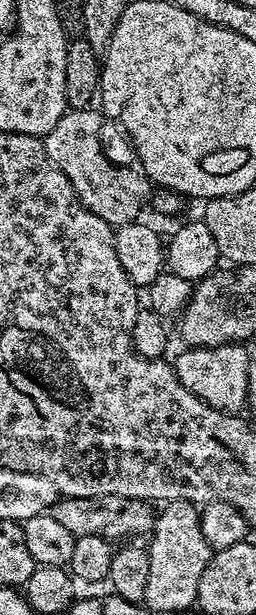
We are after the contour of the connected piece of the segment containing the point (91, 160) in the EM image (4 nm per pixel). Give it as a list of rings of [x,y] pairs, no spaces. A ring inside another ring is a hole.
[[[97,109],[66,110],[59,125],[44,136],[43,142],[48,159],[71,181],[71,189],[75,189],[81,204],[95,213],[95,217],[103,217],[110,227],[118,229],[142,218],[141,210],[151,199],[151,184],[140,170],[116,167],[105,156],[101,148],[101,119],[102,112]]]

